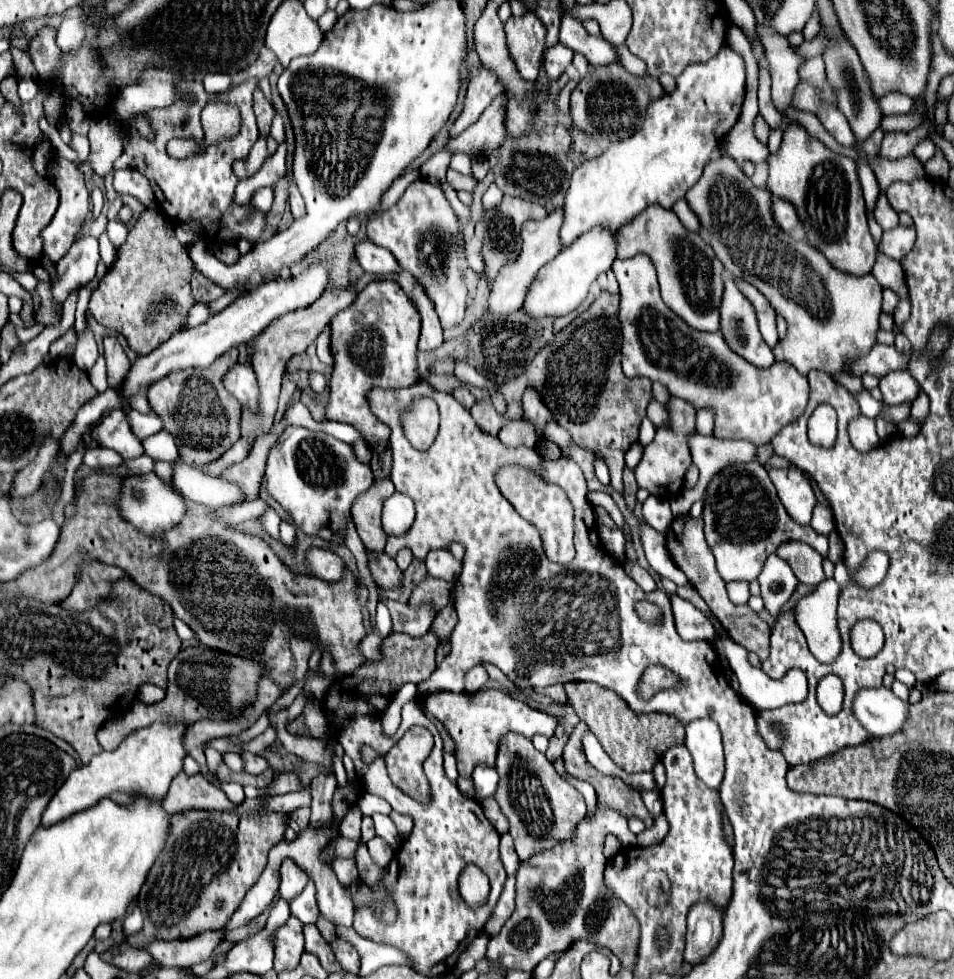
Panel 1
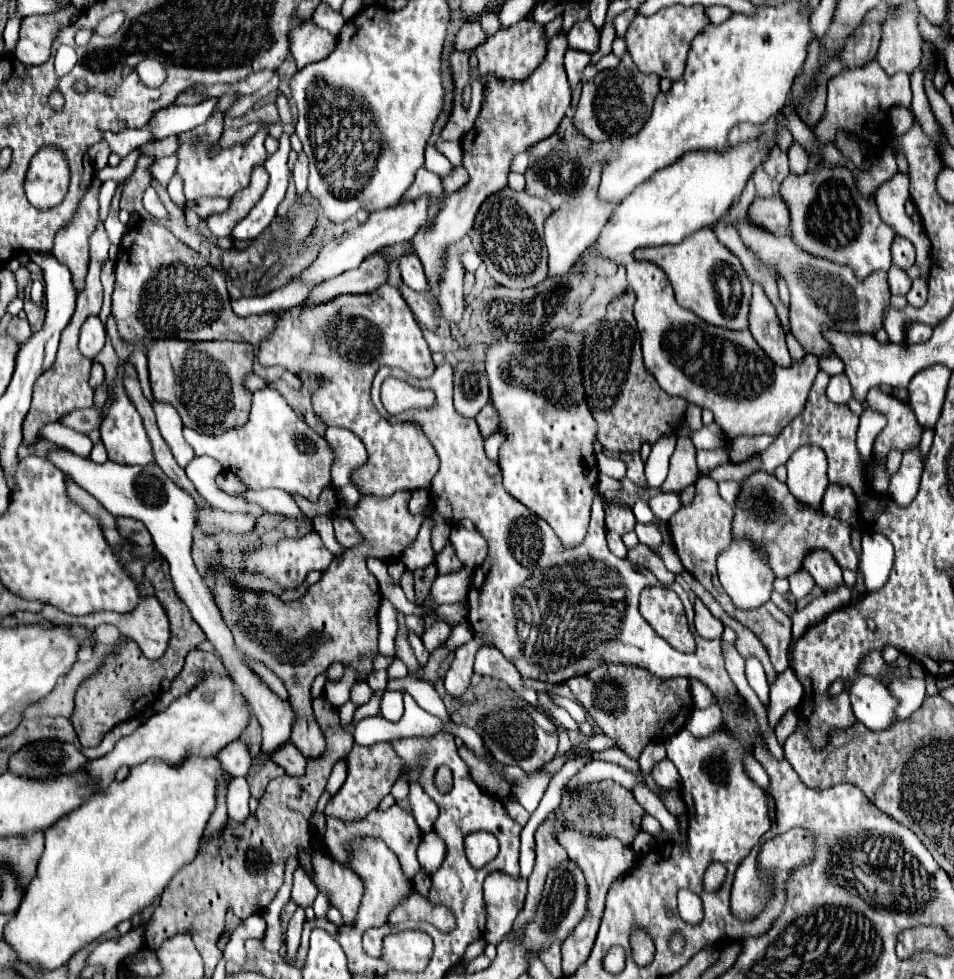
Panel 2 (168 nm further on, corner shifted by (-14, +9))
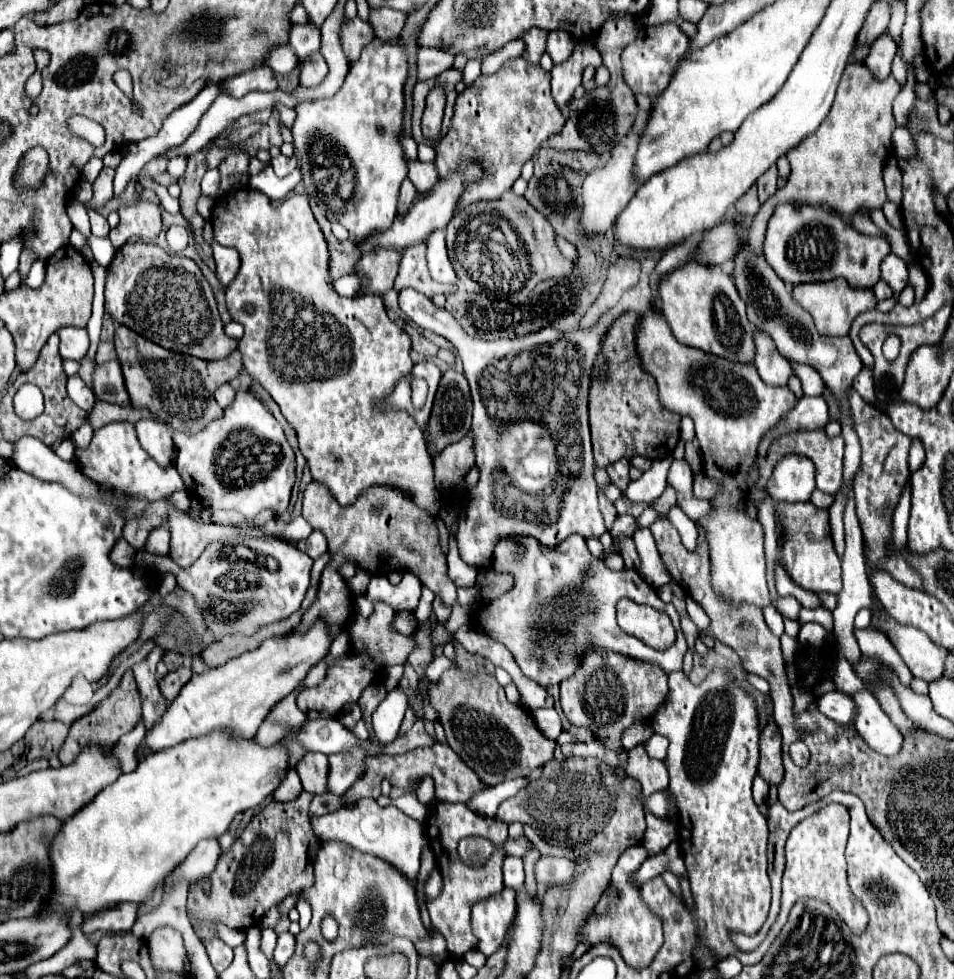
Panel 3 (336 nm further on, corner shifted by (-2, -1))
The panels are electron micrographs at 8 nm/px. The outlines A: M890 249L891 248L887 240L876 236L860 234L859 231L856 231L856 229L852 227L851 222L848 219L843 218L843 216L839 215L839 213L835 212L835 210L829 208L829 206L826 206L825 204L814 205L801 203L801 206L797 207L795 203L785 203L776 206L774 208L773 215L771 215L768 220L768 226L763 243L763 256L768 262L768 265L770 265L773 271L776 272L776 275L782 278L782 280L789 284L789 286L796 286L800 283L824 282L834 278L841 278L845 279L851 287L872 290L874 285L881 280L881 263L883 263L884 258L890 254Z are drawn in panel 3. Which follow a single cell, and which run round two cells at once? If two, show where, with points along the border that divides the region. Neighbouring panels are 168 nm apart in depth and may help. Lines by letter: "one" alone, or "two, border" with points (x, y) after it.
A: one

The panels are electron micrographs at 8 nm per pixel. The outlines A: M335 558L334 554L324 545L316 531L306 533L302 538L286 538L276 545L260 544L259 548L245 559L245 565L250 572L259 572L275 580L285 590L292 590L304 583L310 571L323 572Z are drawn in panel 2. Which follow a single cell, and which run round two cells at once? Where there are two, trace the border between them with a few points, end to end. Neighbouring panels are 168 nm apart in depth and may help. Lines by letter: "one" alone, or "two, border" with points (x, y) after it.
A: one

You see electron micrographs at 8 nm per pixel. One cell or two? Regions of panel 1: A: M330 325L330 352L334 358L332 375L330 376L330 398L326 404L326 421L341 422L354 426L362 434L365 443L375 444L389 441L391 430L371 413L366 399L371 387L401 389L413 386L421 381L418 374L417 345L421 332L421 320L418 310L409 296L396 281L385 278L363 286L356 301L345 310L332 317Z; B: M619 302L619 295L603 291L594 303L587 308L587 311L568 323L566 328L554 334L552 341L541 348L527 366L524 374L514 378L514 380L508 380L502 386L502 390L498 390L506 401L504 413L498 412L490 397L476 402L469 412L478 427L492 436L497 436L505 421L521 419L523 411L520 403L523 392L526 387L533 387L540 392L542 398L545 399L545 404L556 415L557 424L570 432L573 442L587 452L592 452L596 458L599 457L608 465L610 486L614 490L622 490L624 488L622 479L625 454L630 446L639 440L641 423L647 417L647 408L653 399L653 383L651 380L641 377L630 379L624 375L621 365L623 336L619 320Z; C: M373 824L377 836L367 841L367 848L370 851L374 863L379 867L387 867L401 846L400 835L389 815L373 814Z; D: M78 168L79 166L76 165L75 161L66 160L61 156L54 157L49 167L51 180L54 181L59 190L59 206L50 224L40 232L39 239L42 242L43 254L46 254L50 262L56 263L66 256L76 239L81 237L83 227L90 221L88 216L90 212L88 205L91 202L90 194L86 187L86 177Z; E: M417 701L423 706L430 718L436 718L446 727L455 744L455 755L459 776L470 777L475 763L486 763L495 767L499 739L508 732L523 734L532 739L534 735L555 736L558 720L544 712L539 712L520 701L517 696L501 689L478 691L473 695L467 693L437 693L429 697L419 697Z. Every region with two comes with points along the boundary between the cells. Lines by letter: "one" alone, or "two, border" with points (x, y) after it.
A: one
B: one
C: two, border (377, 836), (381, 837), (395, 854)
D: one
E: one

